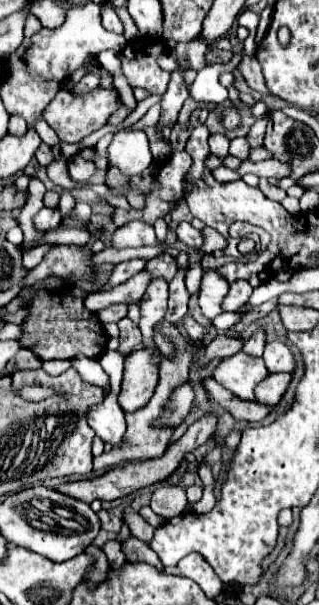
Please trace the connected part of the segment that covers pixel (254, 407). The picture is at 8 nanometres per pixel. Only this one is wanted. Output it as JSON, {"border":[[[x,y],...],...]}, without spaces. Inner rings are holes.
{"border":[[[207,379],[203,381],[207,393],[223,407],[227,409],[235,419],[243,419],[243,421],[263,421],[273,407],[257,403],[257,401],[243,401],[235,395],[231,395],[231,391],[227,391],[225,387],[221,387],[219,383],[215,383],[215,379]]]}

